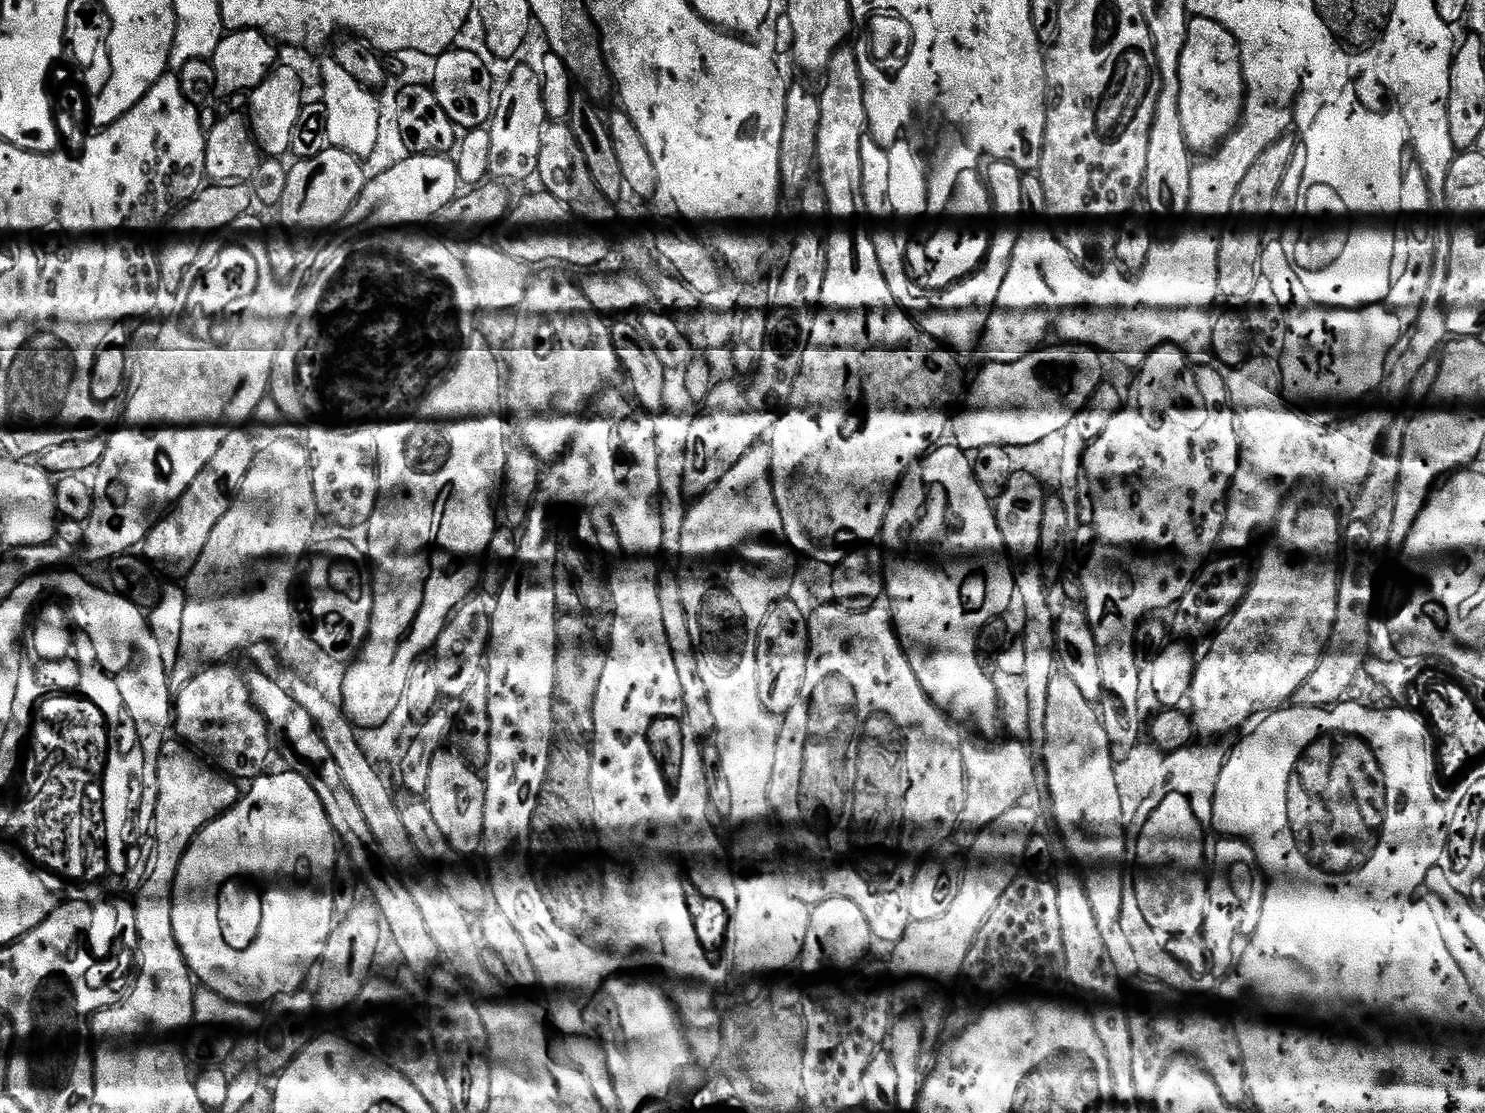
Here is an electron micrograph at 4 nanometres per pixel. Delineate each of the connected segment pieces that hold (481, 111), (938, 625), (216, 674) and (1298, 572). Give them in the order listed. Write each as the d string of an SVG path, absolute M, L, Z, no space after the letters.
M458 49L449 50L435 59L430 84L442 110L459 129L472 130L483 125L459 139L454 156L461 183L478 186L485 183L490 174L490 134L485 126L491 121L495 108L494 88L492 92L492 76L485 62L474 52Z
M937 446L932 449L928 455L923 456L914 467L907 472L900 484L896 487L892 494L892 501L888 507L888 513L884 519L884 531L882 533L883 547L885 549L893 548L896 552L904 552L896 561L889 563L886 568L886 600L890 605L890 611L896 629L896 635L900 637L900 644L904 648L906 658L910 662L910 670L914 670L914 678L918 678L918 682L922 686L922 690L926 690L926 694L935 702L940 711L953 721L972 720L972 724L981 732L981 737L992 738L996 731L1002 728L1002 717L999 704L999 696L996 693L995 682L993 677L988 674L987 670L980 665L982 659L981 653L978 651L978 641L982 626L986 626L986 622L990 622L994 618L1000 618L1005 615L1004 611L1008 607L1013 607L1016 600L1016 577L1010 574L1008 576L1009 557L1006 555L1006 549L1002 542L1002 530L998 530L998 522L996 521L996 509L993 501L988 499L986 494L982 494L982 486L978 486L978 478L974 478L974 470L972 469L972 458L969 453L964 452L961 448L955 446Z
M232 662L209 664L200 669L198 675L186 682L174 696L174 732L183 743L195 750L201 757L207 758L221 772L240 782L251 782L257 776L265 775L269 767L268 755L273 755L272 735L268 732L268 723L250 698L250 690L245 673L239 672Z
M1312 504L1302 509L1292 524L1283 524L1275 529L1276 545L1266 549L1260 565L1255 565L1246 598L1211 637L1212 645L1204 657L1199 657L1196 673L1192 675L1190 715L1193 729L1204 735L1201 737L1220 738L1216 736L1242 727L1251 716L1259 717L1285 707L1295 691L1314 673L1331 638L1338 611L1341 574L1338 558L1336 562L1336 555L1339 557L1342 552L1340 516L1328 504Z

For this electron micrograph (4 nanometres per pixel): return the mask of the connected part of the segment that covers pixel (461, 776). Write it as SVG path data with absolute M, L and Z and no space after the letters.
M441 750L434 754L434 762L430 766L430 786L426 786L424 796L430 806L430 814L434 814L446 842L450 842L456 855L467 858L476 851L479 853L484 843L486 822L484 776L477 769L471 768L459 752Z

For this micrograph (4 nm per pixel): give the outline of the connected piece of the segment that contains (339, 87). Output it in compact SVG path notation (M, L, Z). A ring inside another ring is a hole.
M328 58L321 66L320 76L324 79L324 132L328 135L327 143L361 158L374 155L380 144L380 104L376 101L377 93L346 74L335 58Z

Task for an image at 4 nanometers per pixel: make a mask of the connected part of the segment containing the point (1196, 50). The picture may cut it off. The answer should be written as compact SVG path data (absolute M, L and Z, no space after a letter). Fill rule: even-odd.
M1192 16L1180 63L1180 113L1182 130L1193 153L1211 153L1236 130L1244 113L1245 91L1240 47L1234 34L1218 22Z

